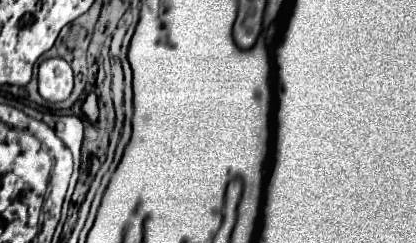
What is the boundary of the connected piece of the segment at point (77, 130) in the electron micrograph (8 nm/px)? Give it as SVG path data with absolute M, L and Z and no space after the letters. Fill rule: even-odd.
M53 116L51 120L45 120L55 134L67 144L67 148L73 152L75 168L79 166L79 150L83 142L83 122L77 116Z

